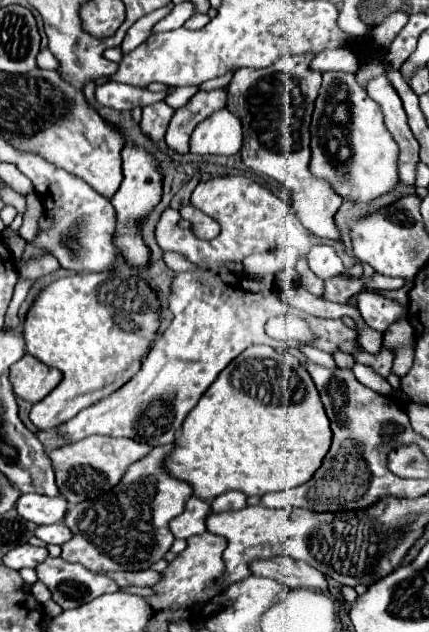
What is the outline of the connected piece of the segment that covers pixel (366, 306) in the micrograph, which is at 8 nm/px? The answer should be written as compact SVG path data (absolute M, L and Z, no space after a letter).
M371 291L359 293L357 309L365 323L377 331L387 331L387 327L403 315L403 307L399 303Z

